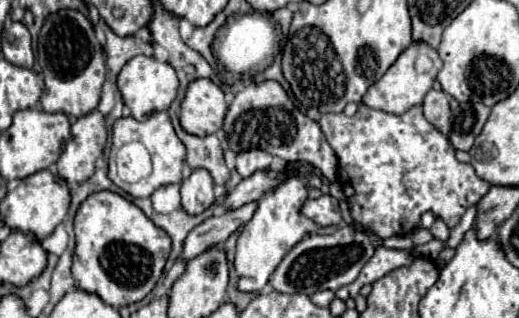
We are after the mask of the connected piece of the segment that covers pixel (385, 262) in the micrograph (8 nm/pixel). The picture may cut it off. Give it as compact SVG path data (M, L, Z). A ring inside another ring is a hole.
M377 247L373 259L365 265L365 269L361 269L361 277L357 277L357 281L353 281L353 285L345 285L341 289L335 291L335 295L339 299L349 299L349 297L357 297L359 289L363 285L373 285L377 279L385 277L389 271L399 269L399 267L407 267L413 263L413 251L397 251L397 249L385 249L385 247Z

